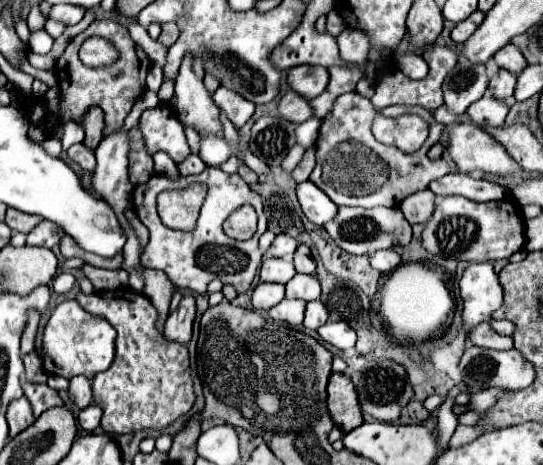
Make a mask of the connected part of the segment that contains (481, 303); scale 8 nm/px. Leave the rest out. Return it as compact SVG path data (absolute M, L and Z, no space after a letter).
M471 263L459 281L459 291L465 303L463 331L469 333L481 321L489 321L491 313L501 307L503 287L491 263Z

